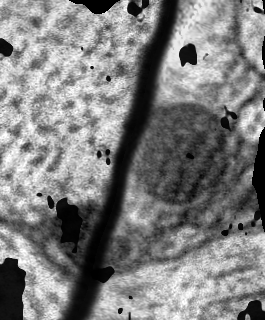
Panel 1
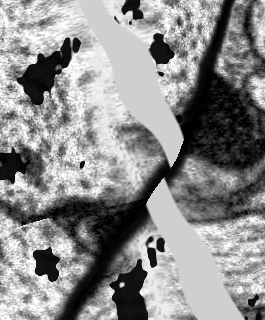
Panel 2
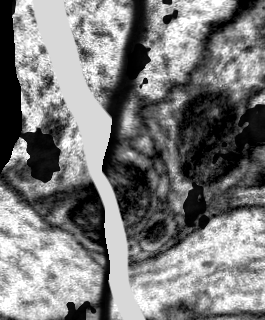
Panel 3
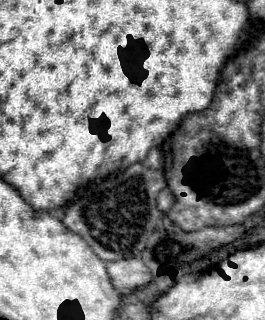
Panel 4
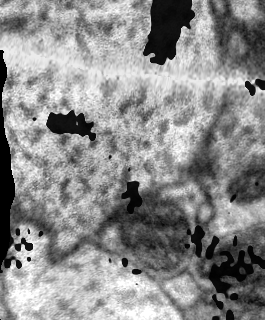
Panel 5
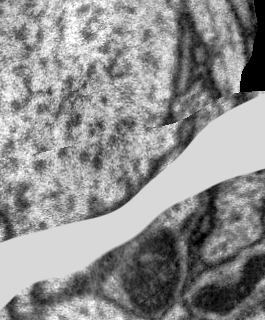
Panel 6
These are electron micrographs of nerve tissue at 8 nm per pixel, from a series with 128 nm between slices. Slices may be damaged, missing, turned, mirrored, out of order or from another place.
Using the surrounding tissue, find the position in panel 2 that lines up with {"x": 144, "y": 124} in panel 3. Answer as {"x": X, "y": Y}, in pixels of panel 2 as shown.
{"x": 150, "y": 163}

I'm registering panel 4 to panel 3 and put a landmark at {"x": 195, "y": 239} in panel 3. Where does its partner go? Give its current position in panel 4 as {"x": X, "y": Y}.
{"x": 201, "y": 259}

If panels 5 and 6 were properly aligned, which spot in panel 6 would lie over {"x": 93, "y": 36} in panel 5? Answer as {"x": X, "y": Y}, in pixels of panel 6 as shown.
{"x": 54, "y": 24}

